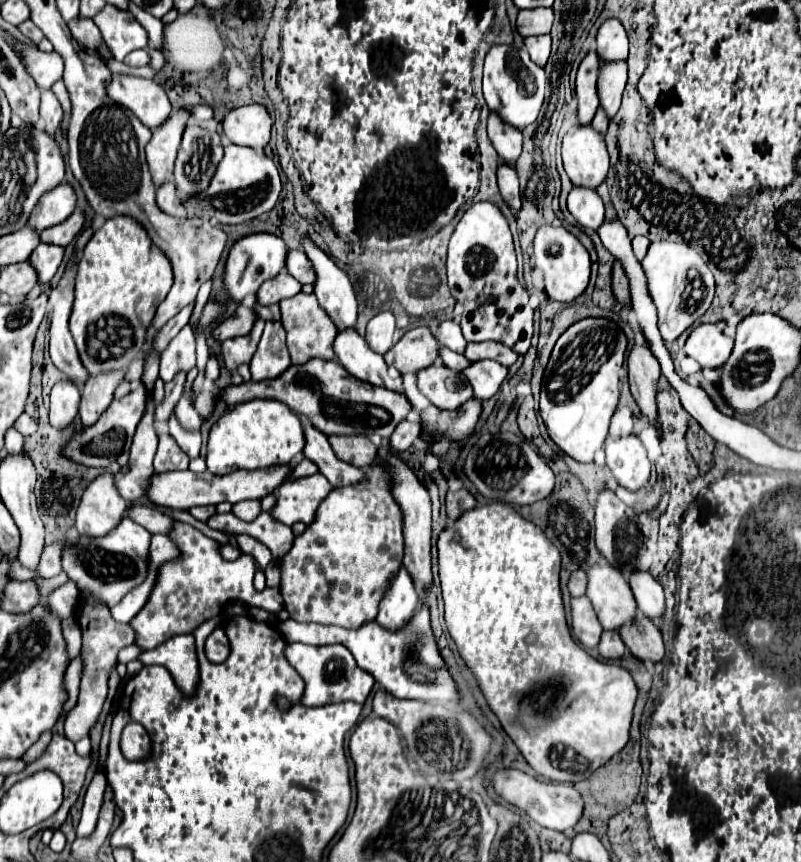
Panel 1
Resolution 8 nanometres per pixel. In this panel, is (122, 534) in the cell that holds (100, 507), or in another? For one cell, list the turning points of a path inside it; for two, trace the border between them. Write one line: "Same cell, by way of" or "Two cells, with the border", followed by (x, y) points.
Two cells, with the border (74, 532), (80, 536), (104, 537), (107, 533), (113, 532), (113, 529), (117, 525), (119, 525), (121, 519), (124, 519), (126, 516)

